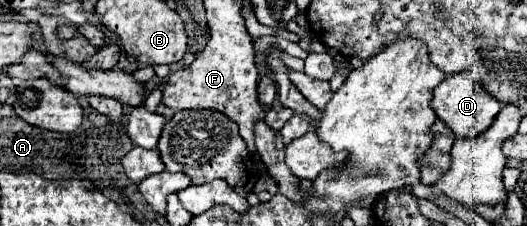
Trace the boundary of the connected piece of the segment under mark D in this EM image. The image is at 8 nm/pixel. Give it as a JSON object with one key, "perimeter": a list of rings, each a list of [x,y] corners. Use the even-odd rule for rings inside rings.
{"perimeter":[[[463,71],[463,73],[457,73],[457,75],[443,79],[433,89],[431,107],[435,109],[437,117],[455,133],[455,137],[477,139],[477,135],[485,133],[491,127],[491,123],[495,121],[495,117],[503,105],[497,103],[497,99],[489,97],[489,93],[481,87],[479,75],[475,71]]]}

